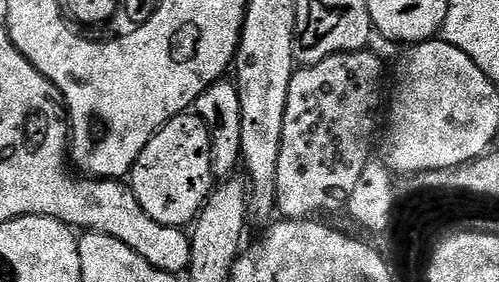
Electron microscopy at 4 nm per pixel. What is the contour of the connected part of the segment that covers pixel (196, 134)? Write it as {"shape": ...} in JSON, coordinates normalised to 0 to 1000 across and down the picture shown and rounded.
{"shape":[[[393,404],[345,418],[301,493],[273,560],[257,649],[273,688],[289,759],[321,801],[371,812],[397,777],[431,649],[429,578],[417,447]]]}

